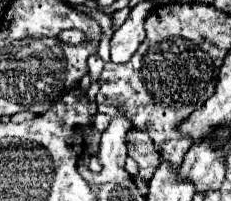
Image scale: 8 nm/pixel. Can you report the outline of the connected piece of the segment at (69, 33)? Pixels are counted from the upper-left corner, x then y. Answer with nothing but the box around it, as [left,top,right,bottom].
[61,29,85,45]

